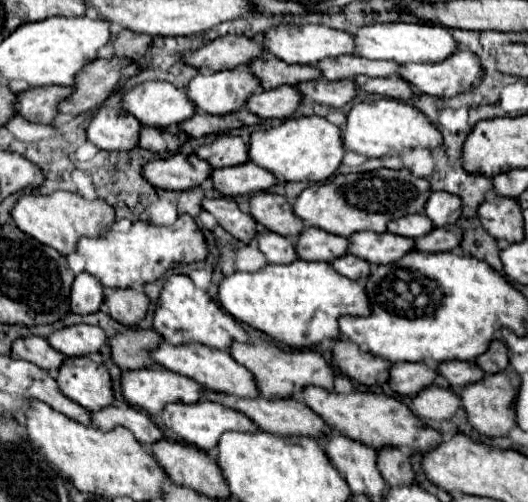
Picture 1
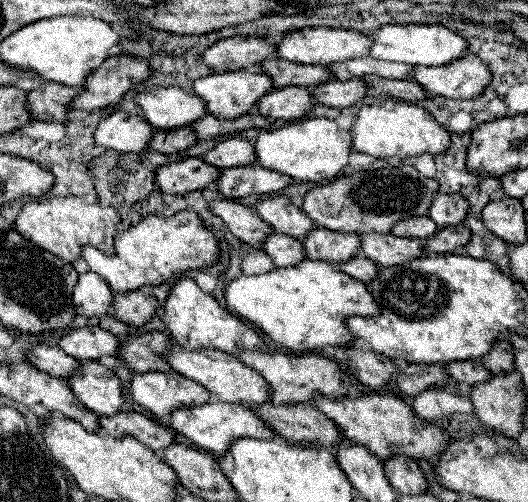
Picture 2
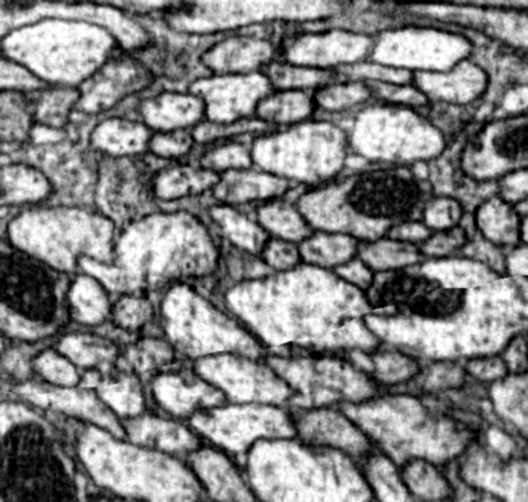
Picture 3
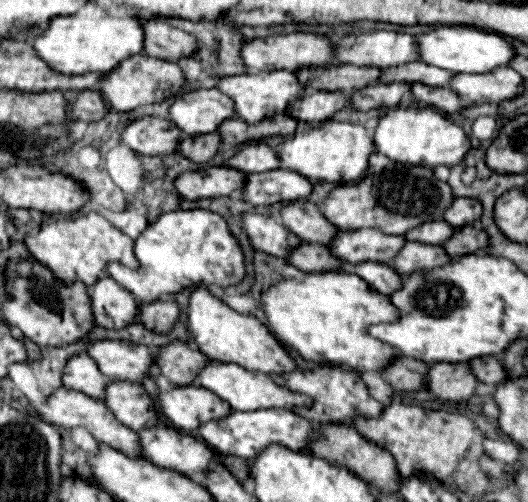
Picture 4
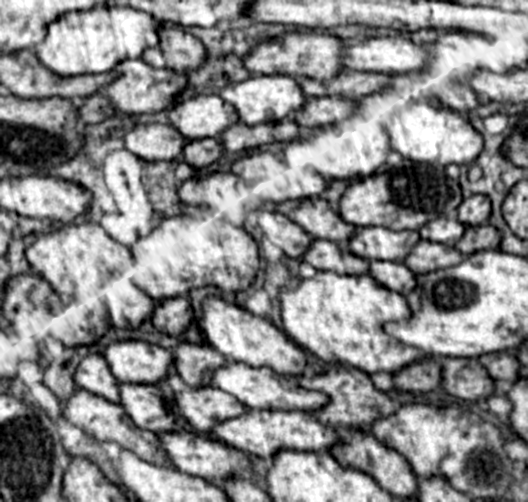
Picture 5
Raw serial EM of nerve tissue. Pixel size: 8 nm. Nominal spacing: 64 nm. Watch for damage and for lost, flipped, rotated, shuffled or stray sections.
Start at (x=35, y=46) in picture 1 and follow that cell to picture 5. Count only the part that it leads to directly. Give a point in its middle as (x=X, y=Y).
(x=93, y=42)

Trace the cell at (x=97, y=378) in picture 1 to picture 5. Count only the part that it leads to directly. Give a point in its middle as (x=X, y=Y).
(x=144, y=403)

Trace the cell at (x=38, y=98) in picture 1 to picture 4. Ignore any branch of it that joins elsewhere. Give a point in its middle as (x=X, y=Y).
(x=90, y=106)

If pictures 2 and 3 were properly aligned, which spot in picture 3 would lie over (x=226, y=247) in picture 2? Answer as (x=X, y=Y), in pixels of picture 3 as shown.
(x=215, y=250)

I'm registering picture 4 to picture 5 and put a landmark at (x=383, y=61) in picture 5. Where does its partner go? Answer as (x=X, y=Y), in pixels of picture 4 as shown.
(x=389, y=57)

